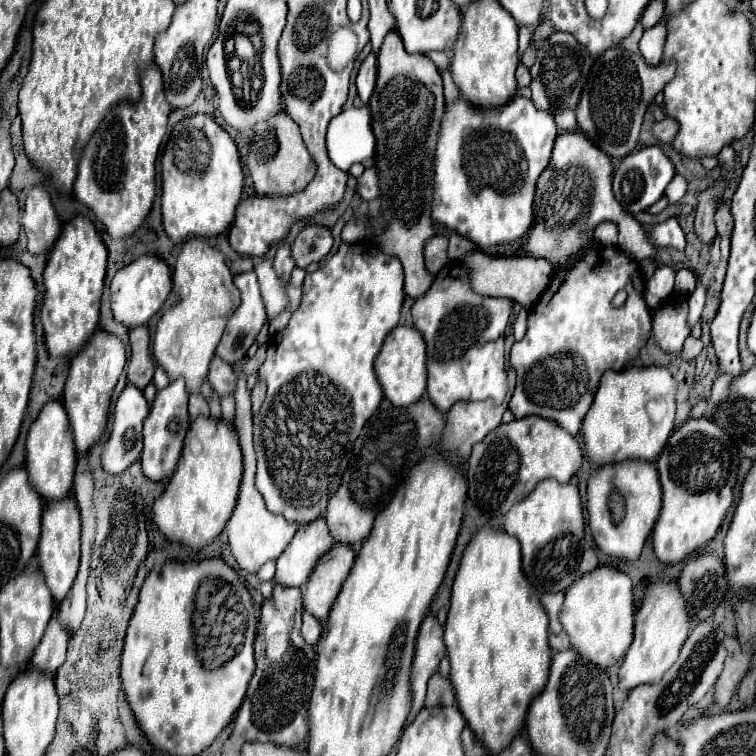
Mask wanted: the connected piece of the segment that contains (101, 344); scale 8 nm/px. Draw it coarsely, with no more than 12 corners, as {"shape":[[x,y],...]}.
{"shape":[[97,330],[71,360],[63,406],[79,454],[103,434],[125,366]]}

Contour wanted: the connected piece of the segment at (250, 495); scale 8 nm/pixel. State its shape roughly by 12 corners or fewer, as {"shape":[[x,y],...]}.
{"shape":[[233,364],[243,482],[227,522],[241,570],[277,560],[297,524],[267,510],[255,488],[251,398]]}

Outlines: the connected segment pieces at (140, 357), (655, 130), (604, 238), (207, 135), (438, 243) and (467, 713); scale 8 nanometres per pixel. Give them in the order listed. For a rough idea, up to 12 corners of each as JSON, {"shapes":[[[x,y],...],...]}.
{"shapes":[[[147,326],[129,330],[127,380],[145,388],[153,378]],[[671,118],[655,122],[651,134],[659,144],[667,144],[677,134]],[[613,224],[597,228],[595,242],[617,242]],[[209,114],[173,126],[161,214],[173,242],[225,232],[243,192]],[[447,238],[425,242],[425,266],[437,274],[447,262]],[[483,526],[445,622],[451,686],[491,754],[545,688],[547,614]]]}

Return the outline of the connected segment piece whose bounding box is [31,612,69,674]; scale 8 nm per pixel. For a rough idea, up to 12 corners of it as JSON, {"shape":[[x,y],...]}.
{"shape":[[55,612],[31,666],[55,674],[65,662],[69,630]]}

